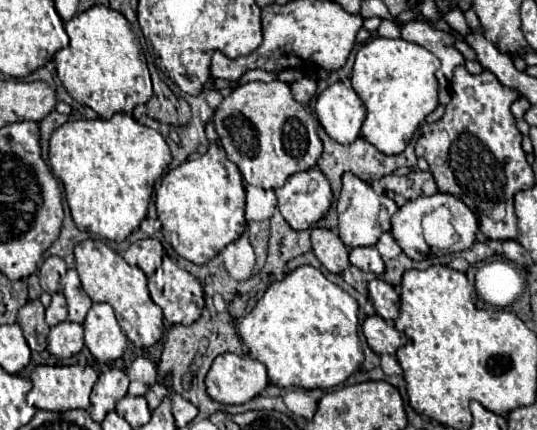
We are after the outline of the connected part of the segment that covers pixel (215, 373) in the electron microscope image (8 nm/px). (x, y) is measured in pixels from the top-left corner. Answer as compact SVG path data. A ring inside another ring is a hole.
M222 353L214 359L206 375L208 395L224 405L246 403L260 395L266 385L266 367L248 355Z

